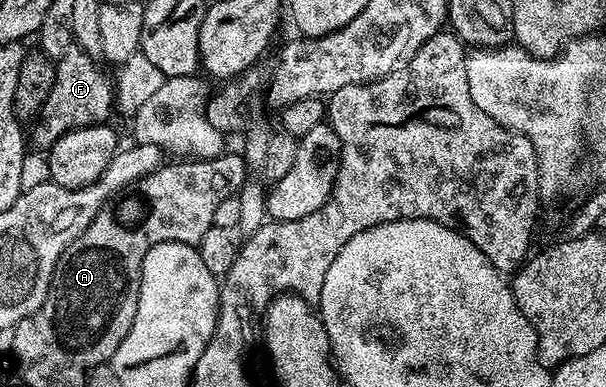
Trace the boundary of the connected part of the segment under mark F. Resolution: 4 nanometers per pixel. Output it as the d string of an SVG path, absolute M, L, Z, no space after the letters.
M72 45L69 53L65 53L65 57L58 60L55 68L55 84L49 93L49 97L45 101L45 105L39 110L38 119L34 120L33 126L30 128L29 135L35 138L35 143L42 149L50 149L61 136L69 133L73 129L81 129L82 127L94 127L96 125L103 125L108 122L107 119L113 115L113 108L115 107L115 88L112 80L107 79L107 75L101 68L95 64L96 60L89 54L88 51L83 50L78 45Z

